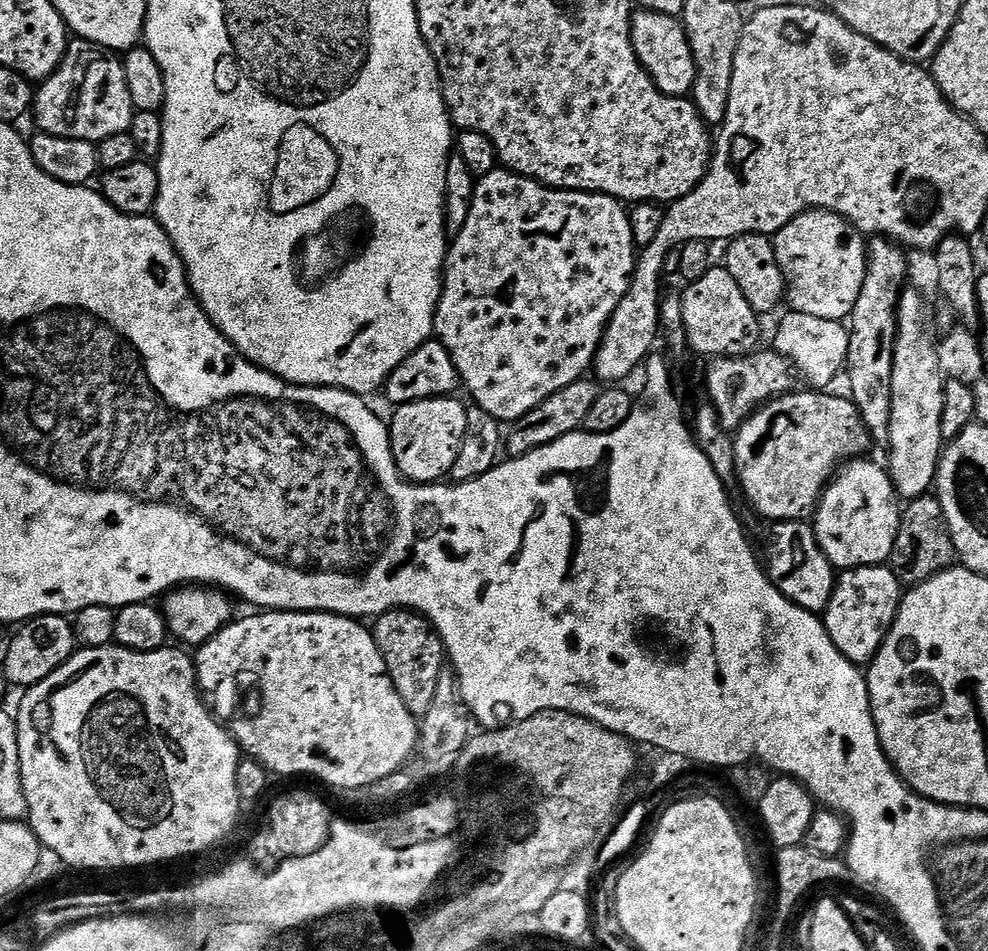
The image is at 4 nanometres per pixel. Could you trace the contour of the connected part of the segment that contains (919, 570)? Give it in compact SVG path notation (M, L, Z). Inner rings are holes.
M935 495L919 496L903 505L898 526L898 538L894 538L894 550L890 567L901 586L915 586L934 578L939 572L957 563L956 547L942 510Z

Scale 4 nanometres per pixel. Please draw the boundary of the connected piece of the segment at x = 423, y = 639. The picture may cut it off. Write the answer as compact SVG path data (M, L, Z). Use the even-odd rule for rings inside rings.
M396 608L393 612L384 612L375 617L376 628L371 629L372 637L376 640L378 650L386 662L386 670L394 682L394 690L398 690L398 698L406 702L406 710L417 718L426 715L433 705L435 690L438 688L439 675L446 669L446 653L440 636L424 616L419 612L410 612L407 608Z

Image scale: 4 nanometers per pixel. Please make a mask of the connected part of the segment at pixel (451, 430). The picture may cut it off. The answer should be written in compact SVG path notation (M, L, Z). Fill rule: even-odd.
M455 395L401 404L390 419L388 437L400 475L413 484L435 484L449 475L466 431L468 408Z

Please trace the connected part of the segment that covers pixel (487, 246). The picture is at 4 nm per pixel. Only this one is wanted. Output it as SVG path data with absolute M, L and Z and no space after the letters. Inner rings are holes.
M497 170L479 177L476 180L474 198L470 206L470 214L466 218L466 226L451 237L444 257L444 275L440 289L440 301L436 307L435 339L446 346L446 350L454 358L454 366L460 375L460 383L472 395L471 403L490 414L496 421L511 422L530 414L534 406L546 402L550 394L558 394L570 382L585 379L584 372L593 367L596 359L596 347L604 337L606 326L618 310L618 302L626 294L636 269L638 249L632 241L632 231L628 221L629 209L613 196L602 196L598 192L569 192L558 188L546 188L528 176L520 176L516 172Z

